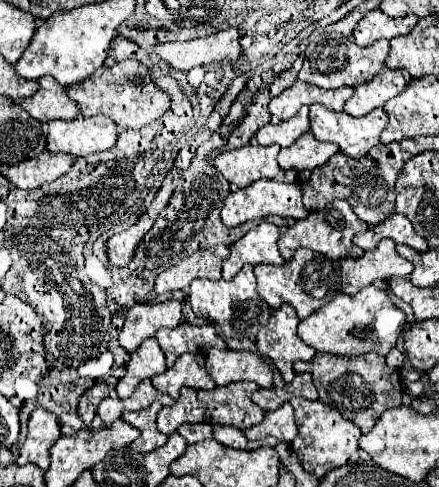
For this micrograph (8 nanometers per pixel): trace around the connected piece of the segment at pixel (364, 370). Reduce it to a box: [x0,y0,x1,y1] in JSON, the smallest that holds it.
[295,352,403,432]

